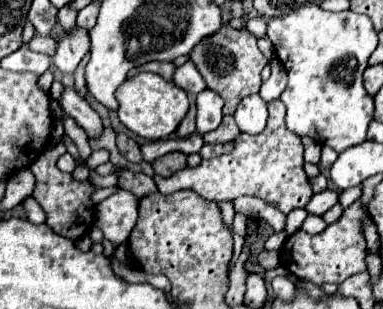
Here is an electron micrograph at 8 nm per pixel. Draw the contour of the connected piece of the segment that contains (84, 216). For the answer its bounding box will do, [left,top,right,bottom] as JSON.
[29,144,94,240]

